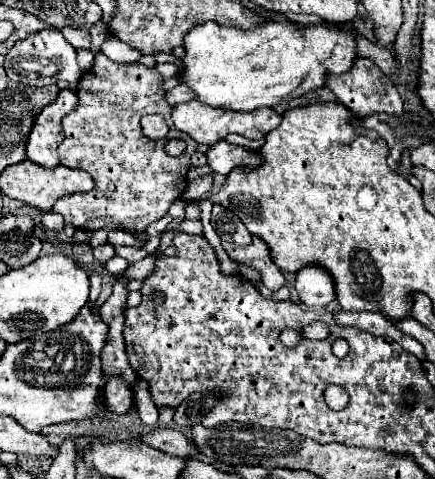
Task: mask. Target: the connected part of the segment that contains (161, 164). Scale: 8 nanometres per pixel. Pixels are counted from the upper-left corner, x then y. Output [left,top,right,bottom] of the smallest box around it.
[53,52,197,234]

